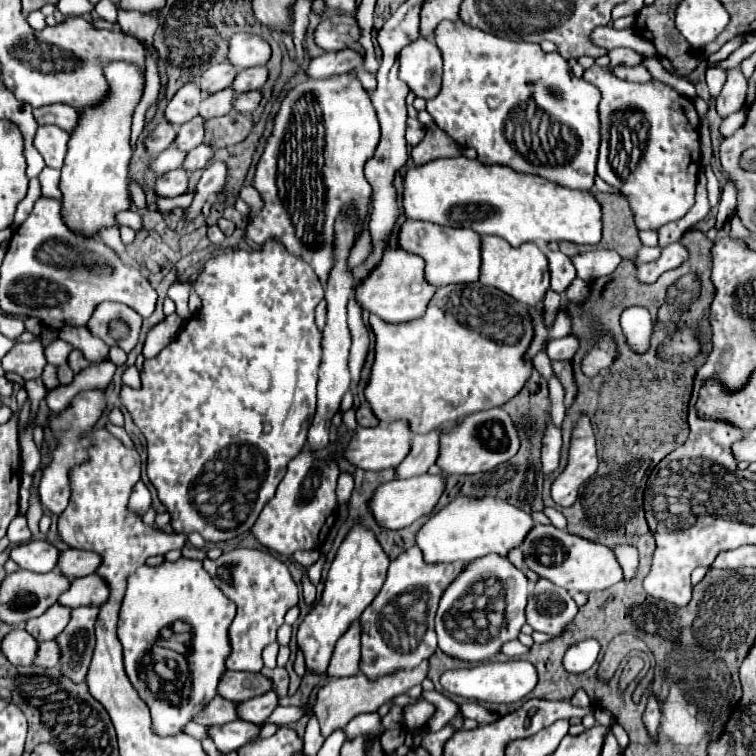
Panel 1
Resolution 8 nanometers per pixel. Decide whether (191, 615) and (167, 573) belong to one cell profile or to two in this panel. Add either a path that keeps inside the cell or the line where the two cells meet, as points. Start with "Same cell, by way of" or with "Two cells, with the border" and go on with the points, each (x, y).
Same cell, by way of (177, 594)

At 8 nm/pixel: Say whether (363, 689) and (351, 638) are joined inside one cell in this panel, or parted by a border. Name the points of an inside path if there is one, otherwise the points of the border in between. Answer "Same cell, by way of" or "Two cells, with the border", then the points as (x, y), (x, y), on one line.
Two cells, with the border (326, 678), (345, 678), (355, 676), (359, 673)

